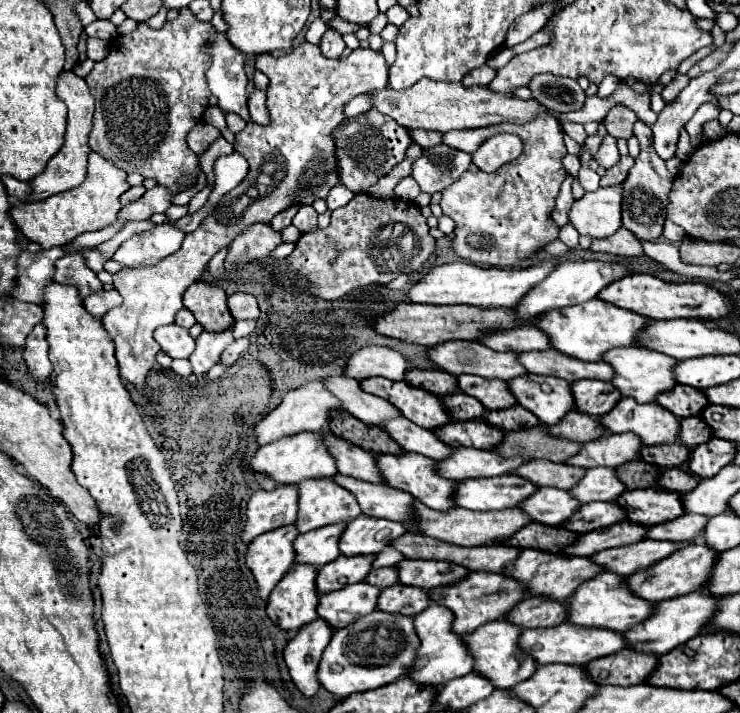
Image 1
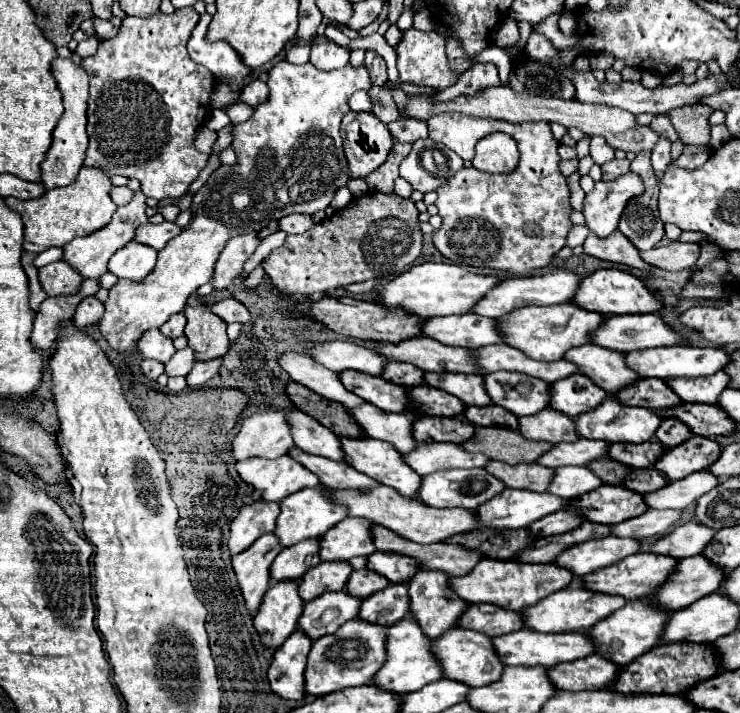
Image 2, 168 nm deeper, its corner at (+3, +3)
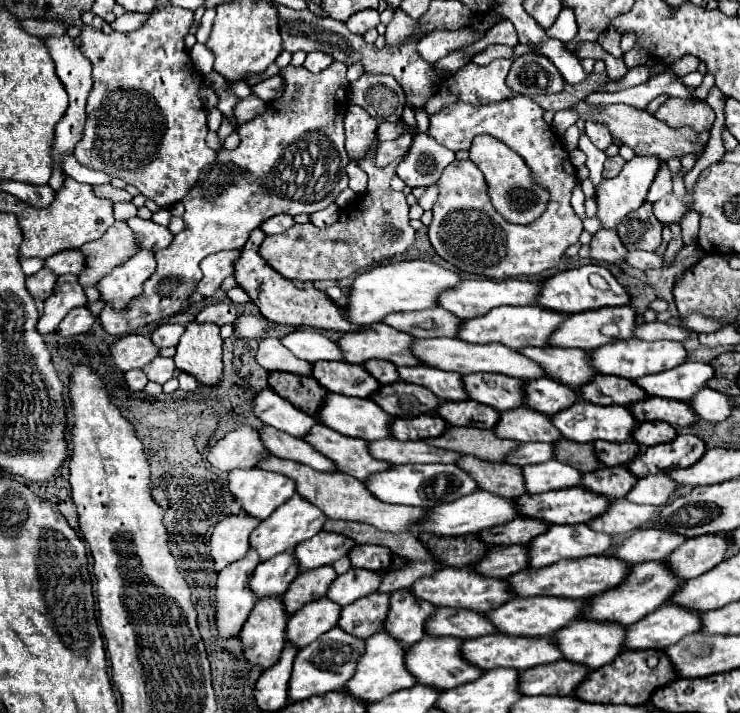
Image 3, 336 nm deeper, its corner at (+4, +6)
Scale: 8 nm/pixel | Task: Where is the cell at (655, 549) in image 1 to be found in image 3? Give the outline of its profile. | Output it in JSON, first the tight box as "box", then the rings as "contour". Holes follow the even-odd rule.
{"box":[529,524,611,568],"contour":[[[553,524],[547,534],[529,544],[529,566],[547,568],[559,560],[575,560],[605,554],[611,548],[611,536],[591,530],[587,524]]]}

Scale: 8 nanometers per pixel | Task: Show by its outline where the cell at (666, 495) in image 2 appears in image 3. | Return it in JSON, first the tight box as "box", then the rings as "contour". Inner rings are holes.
{"box":[625,474,679,506],"contour":[[[657,474],[657,476],[645,476],[639,478],[639,482],[633,486],[631,494],[625,498],[635,504],[653,504],[653,506],[665,506],[675,494],[679,484],[667,476],[667,474]]]}

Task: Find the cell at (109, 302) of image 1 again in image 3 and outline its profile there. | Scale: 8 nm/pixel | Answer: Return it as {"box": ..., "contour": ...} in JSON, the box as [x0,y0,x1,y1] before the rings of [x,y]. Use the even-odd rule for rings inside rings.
{"box":[59,306,97,336],"contour":[[[79,306],[73,308],[67,318],[63,318],[63,322],[59,324],[59,334],[63,336],[71,336],[71,334],[81,334],[87,332],[93,324],[95,324],[97,316],[87,308],[87,306]]]}

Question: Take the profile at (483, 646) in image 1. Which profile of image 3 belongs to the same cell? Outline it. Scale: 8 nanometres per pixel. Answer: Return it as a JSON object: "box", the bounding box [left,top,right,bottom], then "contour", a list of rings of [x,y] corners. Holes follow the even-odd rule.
{"box":[405,634,483,690],"contour":[[[427,634],[421,638],[419,644],[413,644],[409,648],[407,658],[405,658],[407,668],[411,670],[411,674],[417,676],[417,682],[435,686],[437,690],[449,690],[449,688],[457,688],[459,684],[473,682],[483,672],[461,656],[461,646],[463,646],[463,640],[459,640],[455,636],[429,636]]]}

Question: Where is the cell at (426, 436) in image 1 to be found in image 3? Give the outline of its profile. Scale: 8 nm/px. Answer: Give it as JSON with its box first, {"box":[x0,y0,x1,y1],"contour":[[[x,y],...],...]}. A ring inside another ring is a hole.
{"box":[319,394,393,442],"contour":[[[327,394],[319,418],[325,426],[345,436],[357,436],[369,442],[391,438],[393,418],[369,398],[363,400],[343,394]]]}

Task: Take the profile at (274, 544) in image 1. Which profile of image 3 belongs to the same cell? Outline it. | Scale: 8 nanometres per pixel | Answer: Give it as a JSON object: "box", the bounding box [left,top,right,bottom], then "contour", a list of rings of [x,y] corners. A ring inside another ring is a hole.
{"box":[217,548,259,638],"contour":[[[251,548],[239,562],[229,564],[217,578],[217,628],[223,638],[241,632],[257,596],[249,588],[253,570],[259,564],[259,554]]]}

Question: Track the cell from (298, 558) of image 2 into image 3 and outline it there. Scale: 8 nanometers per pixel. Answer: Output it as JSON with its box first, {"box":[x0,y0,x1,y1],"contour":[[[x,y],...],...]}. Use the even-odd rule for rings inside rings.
{"box":[251,552,299,598],"contour":[[[293,552],[277,554],[271,560],[261,562],[251,580],[251,590],[257,594],[257,598],[263,596],[281,596],[289,588],[289,584],[299,574],[299,564],[295,560]]]}

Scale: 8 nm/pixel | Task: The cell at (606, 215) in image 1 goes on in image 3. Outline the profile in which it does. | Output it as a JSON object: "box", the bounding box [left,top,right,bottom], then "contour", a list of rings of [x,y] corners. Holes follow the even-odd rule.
{"box":[595,156,659,228],"contour":[[[635,156],[633,160],[625,162],[623,170],[615,178],[603,180],[599,184],[599,188],[595,190],[595,202],[597,202],[597,218],[603,228],[615,228],[631,210],[637,210],[643,204],[657,170],[659,170],[659,158]]]}

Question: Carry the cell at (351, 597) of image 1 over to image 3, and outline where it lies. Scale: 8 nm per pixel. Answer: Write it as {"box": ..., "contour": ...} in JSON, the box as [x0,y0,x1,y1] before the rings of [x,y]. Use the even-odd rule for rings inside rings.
{"box":[287,596,341,648],"contour":[[[327,596],[313,600],[289,616],[287,640],[299,648],[305,648],[307,644],[311,644],[311,640],[317,640],[321,634],[335,628],[339,614],[341,606]]]}

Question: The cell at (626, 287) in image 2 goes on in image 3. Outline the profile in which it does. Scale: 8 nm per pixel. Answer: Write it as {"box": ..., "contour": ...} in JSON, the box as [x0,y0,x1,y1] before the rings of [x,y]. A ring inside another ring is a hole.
{"box":[539,264,631,314],"contour":[[[587,264],[581,268],[573,268],[573,270],[565,270],[559,272],[555,276],[551,276],[545,284],[543,284],[543,294],[539,294],[539,306],[555,310],[555,312],[565,312],[565,314],[575,314],[575,312],[587,312],[587,310],[597,310],[597,308],[605,308],[605,306],[625,306],[631,302],[631,296],[627,294],[627,290],[615,280],[615,276],[599,264]],[[591,274],[599,274],[603,276],[603,280],[607,282],[607,288],[595,288],[589,282]]]}

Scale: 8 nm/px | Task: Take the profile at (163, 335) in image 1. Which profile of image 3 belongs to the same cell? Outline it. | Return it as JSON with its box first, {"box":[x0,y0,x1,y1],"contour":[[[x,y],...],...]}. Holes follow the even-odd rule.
{"box":[111,334,159,372],"contour":[[[127,334],[115,342],[111,348],[115,364],[119,370],[127,372],[133,368],[143,368],[147,362],[159,356],[159,348],[153,344],[149,336],[143,334]]]}

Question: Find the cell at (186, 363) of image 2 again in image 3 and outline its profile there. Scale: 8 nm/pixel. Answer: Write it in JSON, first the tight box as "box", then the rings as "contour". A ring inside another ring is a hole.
{"box":[143,356,177,384],"contour":[[[159,356],[159,358],[155,358],[151,364],[143,366],[143,370],[145,370],[145,374],[147,374],[149,380],[159,382],[159,384],[165,384],[167,380],[173,378],[173,374],[175,374],[177,368],[175,368],[173,358],[163,358],[163,356]]]}

